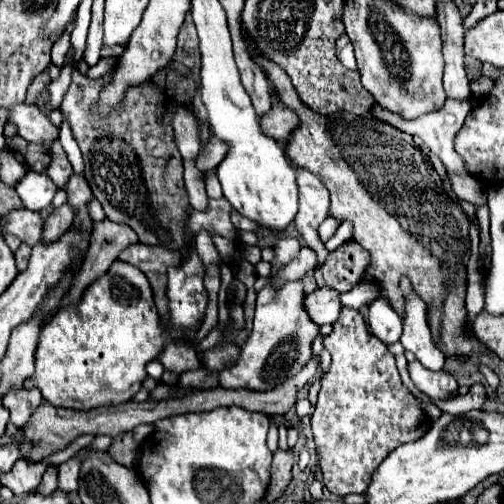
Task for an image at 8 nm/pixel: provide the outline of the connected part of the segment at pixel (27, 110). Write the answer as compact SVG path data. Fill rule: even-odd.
M12 105L10 121L18 125L18 135L30 143L54 143L60 135L60 127L52 125L52 121L38 111L36 105Z

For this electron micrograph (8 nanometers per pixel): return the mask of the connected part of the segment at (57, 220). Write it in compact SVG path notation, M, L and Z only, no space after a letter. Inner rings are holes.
M64 203L62 207L54 209L54 211L46 217L46 231L44 231L42 243L46 243L46 245L54 243L56 239L60 239L60 237L68 231L70 225L72 225L72 209Z

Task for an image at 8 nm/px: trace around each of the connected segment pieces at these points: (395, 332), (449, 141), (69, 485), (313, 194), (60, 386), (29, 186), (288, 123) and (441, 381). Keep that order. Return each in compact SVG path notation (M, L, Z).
M374 299L368 307L368 325L370 331L382 341L382 343L396 343L402 335L402 319L400 315L390 307L386 299Z
M448 99L446 105L444 105L440 111L432 111L432 113L425 114L416 119L410 119L410 121L408 121L408 119L400 119L398 115L392 115L392 111L384 111L384 107L378 107L378 103L374 103L374 105L370 107L370 113L372 113L376 119L384 121L384 123L388 121L388 125L392 125L392 127L404 131L404 133L418 135L418 137L430 147L430 151L436 153L436 155L442 159L442 163L444 163L444 167L446 167L448 171L468 173L468 171L466 171L466 165L464 165L464 161L462 161L462 157L454 151L454 137L456 137L456 133L460 131L460 127L462 127L466 115L470 113L470 109L472 109L470 99L462 99L462 101Z
M76 454L59 465L58 488L68 493L79 488L81 458Z
M294 167L298 173L298 189L300 189L300 209L294 219L296 229L304 237L304 241L320 255L320 263L316 267L322 267L328 251L324 249L324 243L318 237L318 225L328 217L328 205L330 205L330 195L322 181L314 179L312 173Z
M114 261L108 273L84 291L80 305L62 307L52 321L44 325L44 331L40 331L40 347L36 347L36 371L24 387L36 387L48 403L68 409L88 411L102 405L126 403L142 387L142 381L148 377L146 365L160 355L164 343L166 337L146 275L128 263Z
M26 173L22 183L16 185L16 193L22 199L25 208L40 211L52 203L56 185L46 173Z
M272 101L272 109L268 111L268 115L260 117L260 129L276 141L286 141L296 125L296 113L284 107L284 103L280 101Z
M418 361L408 363L408 375L420 391L424 391L432 399L448 399L458 393L456 379L446 371L430 371L422 367Z

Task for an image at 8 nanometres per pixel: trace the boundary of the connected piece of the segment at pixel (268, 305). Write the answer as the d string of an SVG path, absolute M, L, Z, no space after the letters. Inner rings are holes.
M302 281L286 283L282 289L264 287L258 293L252 333L240 347L238 359L220 371L220 385L224 389L268 391L274 389L278 381L296 375L304 367L304 363L312 357L312 341L316 335L320 335L320 327L308 317L302 299Z

